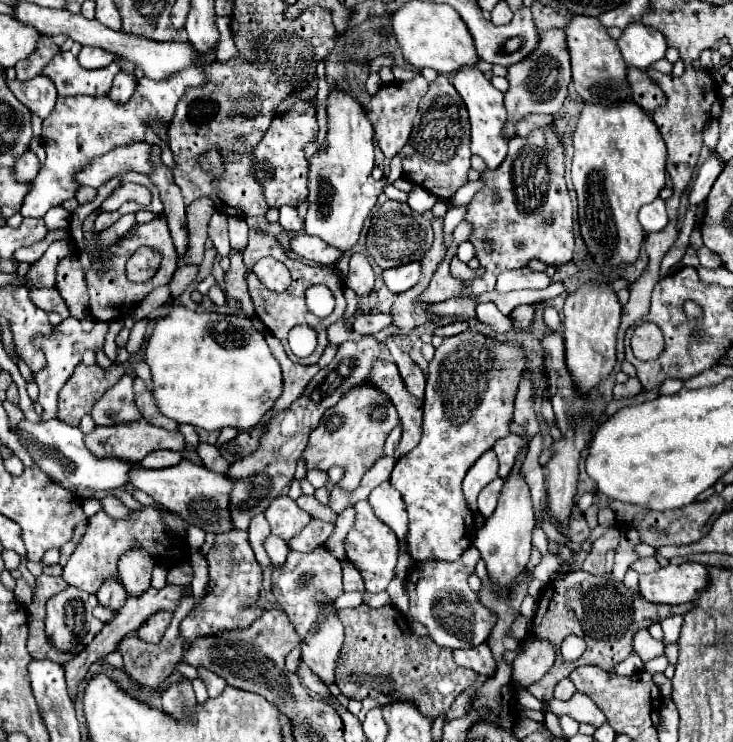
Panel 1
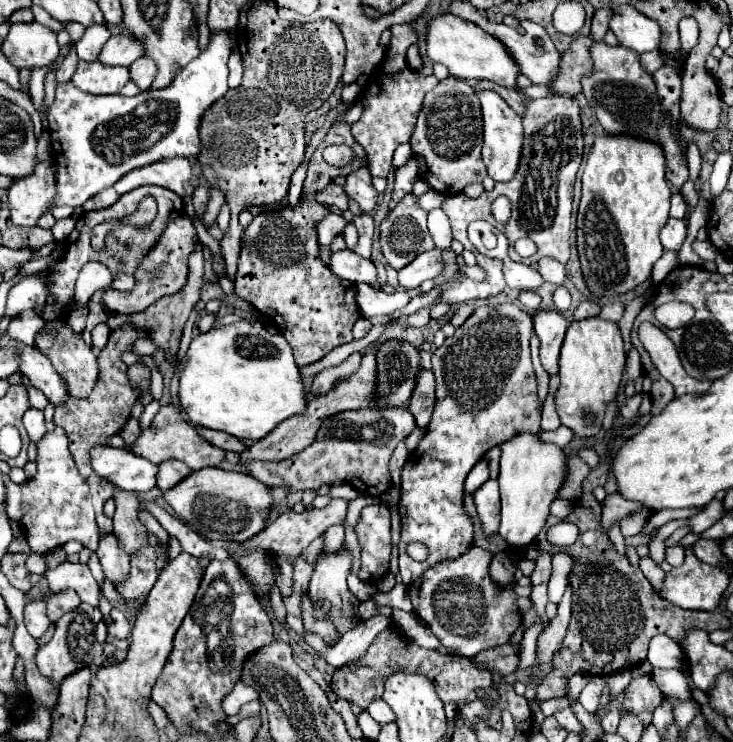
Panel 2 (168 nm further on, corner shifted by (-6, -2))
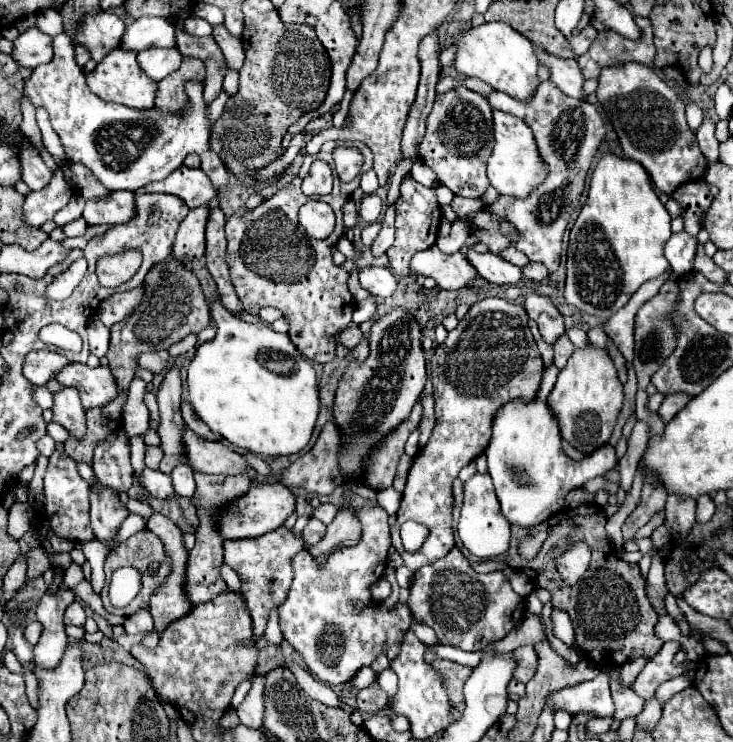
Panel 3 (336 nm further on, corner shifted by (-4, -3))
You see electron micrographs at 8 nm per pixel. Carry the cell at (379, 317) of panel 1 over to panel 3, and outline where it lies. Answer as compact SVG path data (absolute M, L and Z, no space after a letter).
M350 326L350 328L346 328L342 334L340 334L340 342L346 346L346 348L354 348L354 346L358 346L360 342L364 340L364 334L362 334L362 330L358 328L358 326Z

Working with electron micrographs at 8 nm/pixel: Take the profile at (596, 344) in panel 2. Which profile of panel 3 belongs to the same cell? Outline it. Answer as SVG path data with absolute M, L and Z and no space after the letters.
M588 342L584 348L576 348L560 370L556 386L548 396L548 406L558 420L562 438L580 452L590 454L610 440L622 400L622 382L618 380L618 372L608 350Z

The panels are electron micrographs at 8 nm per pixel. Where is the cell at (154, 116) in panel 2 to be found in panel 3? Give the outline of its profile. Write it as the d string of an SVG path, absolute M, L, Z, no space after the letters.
M62 32L54 38L52 62L34 68L24 86L24 94L32 100L32 104L48 110L52 128L66 150L66 160L84 164L106 190L136 190L148 182L162 180L172 170L182 166L188 154L200 156L202 172L212 180L218 196L228 190L228 170L218 154L210 152L208 146L210 104L204 100L204 82L186 82L188 102L182 114L164 114L156 106L150 110L136 110L116 102L104 102L96 94L90 94L84 72L74 62L74 42Z

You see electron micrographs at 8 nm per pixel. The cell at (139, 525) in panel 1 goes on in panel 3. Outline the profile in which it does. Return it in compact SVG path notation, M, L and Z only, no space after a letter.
M60 588L56 594L42 596L36 608L36 618L44 626L44 632L34 646L34 662L42 668L58 666L64 648L68 644L68 636L64 625L64 610L70 602L76 600L74 590Z

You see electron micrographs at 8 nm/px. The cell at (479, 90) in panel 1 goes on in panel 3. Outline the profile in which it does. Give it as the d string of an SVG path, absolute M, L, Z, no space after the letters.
M494 108L492 116L494 116L494 148L488 158L488 180L500 194L524 198L526 194L530 194L530 190L534 190L534 186L542 184L542 180L546 178L546 168L538 158L532 130L528 128L526 122L502 110Z

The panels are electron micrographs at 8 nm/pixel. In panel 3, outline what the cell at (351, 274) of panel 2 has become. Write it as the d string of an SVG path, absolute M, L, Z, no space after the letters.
M366 266L358 270L358 278L360 278L360 286L378 298L392 296L392 292L396 290L396 278L388 268Z

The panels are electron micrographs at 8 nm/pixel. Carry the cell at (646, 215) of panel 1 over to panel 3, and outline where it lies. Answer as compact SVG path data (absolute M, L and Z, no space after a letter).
M684 230L672 234L664 244L664 256L676 274L686 274L692 270L694 254L696 254L696 238L692 238Z

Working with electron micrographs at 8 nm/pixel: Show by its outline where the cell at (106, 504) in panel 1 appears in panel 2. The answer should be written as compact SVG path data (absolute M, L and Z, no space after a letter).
M138 509L138 515L140 515L140 523L148 529L148 531L152 531L166 547L168 547L168 541L170 541L170 535L168 535L168 531L150 515L150 513L146 513L146 511L140 511Z

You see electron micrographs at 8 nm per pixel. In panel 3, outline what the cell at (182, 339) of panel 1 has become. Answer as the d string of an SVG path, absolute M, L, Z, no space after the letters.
M212 306L212 318L216 318L216 338L198 346L188 366L188 396L196 416L216 434L222 434L228 442L250 452L266 456L290 456L306 448L316 418L318 418L318 386L312 364L298 354L288 334L278 334L270 326L256 322L238 322L224 306Z

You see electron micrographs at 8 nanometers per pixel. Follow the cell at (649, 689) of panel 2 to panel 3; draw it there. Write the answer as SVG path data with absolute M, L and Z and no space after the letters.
M666 642L666 644L662 646L660 654L656 654L656 656L644 666L644 670L636 676L636 682L634 682L634 686L632 686L638 696L642 696L644 700L650 700L650 698L654 696L654 690L656 690L662 682L670 680L672 676L682 674L684 670L694 668L694 664L690 664L690 662L684 662L682 666L672 666L672 658L674 658L676 652L678 652L678 650L672 648L672 642Z

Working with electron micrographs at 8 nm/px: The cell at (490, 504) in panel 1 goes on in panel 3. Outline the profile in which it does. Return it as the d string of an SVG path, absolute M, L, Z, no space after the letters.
M476 474L470 482L464 484L464 506L458 522L458 536L470 554L478 558L496 558L508 550L510 544L510 524L502 518L500 502L494 494L494 486L488 474Z

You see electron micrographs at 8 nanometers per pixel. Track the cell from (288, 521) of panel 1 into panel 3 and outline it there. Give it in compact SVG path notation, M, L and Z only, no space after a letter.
M280 526L266 536L258 536L252 540L230 540L224 542L224 562L232 566L238 576L244 580L242 594L246 598L246 604L250 606L250 614L254 616L254 640L258 640L266 630L268 612L272 606L280 606L286 600L288 588L294 578L292 558L304 550L304 538L302 534L294 534L292 528Z

